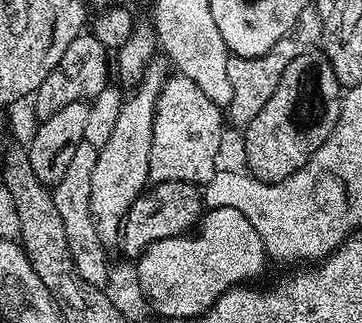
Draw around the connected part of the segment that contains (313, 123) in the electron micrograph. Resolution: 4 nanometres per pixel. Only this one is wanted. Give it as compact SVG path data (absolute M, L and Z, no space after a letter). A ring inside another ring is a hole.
M325 50L300 53L300 57L284 69L284 77L280 77L280 85L276 85L272 97L268 97L268 105L264 105L244 129L245 166L249 174L263 183L279 183L300 170L312 153L328 141L338 120L343 94L344 89L336 81L336 73L332 73Z

